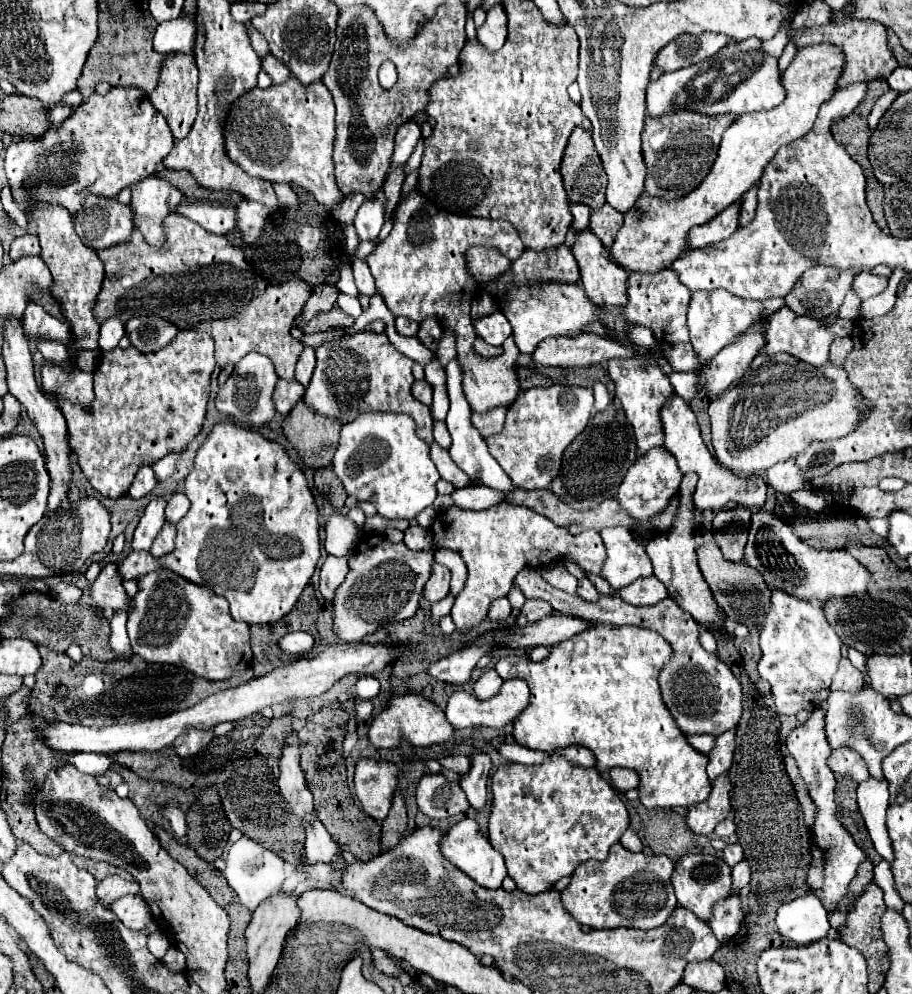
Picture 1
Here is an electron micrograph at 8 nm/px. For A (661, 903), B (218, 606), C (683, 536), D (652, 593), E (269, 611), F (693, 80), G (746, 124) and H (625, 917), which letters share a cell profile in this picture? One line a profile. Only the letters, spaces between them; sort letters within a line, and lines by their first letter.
A H
B
C
D
E
F
G

